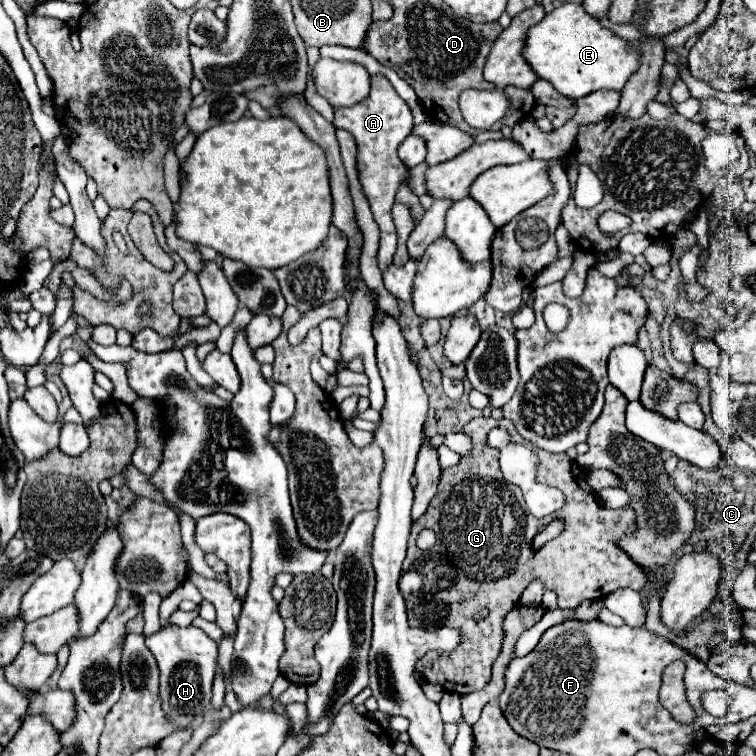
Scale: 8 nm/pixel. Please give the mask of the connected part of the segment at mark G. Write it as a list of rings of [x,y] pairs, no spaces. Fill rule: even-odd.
[[[475,418],[464,426],[462,432],[472,439],[472,452],[458,466],[442,470],[438,494],[430,502],[428,512],[412,524],[408,556],[400,578],[400,592],[408,606],[410,624],[462,630],[464,640],[452,654],[428,652],[416,664],[424,680],[458,694],[482,690],[490,682],[492,660],[502,646],[502,620],[518,604],[520,594],[534,578],[542,578],[546,586],[558,586],[560,608],[576,608],[584,598],[596,600],[620,588],[640,590],[648,584],[646,570],[616,544],[618,536],[634,532],[634,510],[604,508],[588,486],[584,468],[578,468],[566,452],[552,454],[540,450],[538,476],[542,476],[544,484],[562,490],[566,504],[550,516],[532,516],[522,490],[504,480],[498,464],[499,450],[485,443],[491,430],[490,418]],[[554,518],[566,520],[566,530],[540,550],[534,550],[534,536]],[[422,528],[432,528],[438,538],[436,546],[426,552],[416,546],[416,536]],[[480,606],[488,606],[490,616],[476,622],[472,614]]]

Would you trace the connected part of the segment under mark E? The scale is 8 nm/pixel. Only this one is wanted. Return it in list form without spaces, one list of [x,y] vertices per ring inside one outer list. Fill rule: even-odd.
[[[568,2],[528,30],[524,58],[538,78],[548,80],[560,94],[578,100],[596,90],[622,92],[626,80],[638,70],[640,50],[630,48],[624,38],[604,28],[580,4]]]

